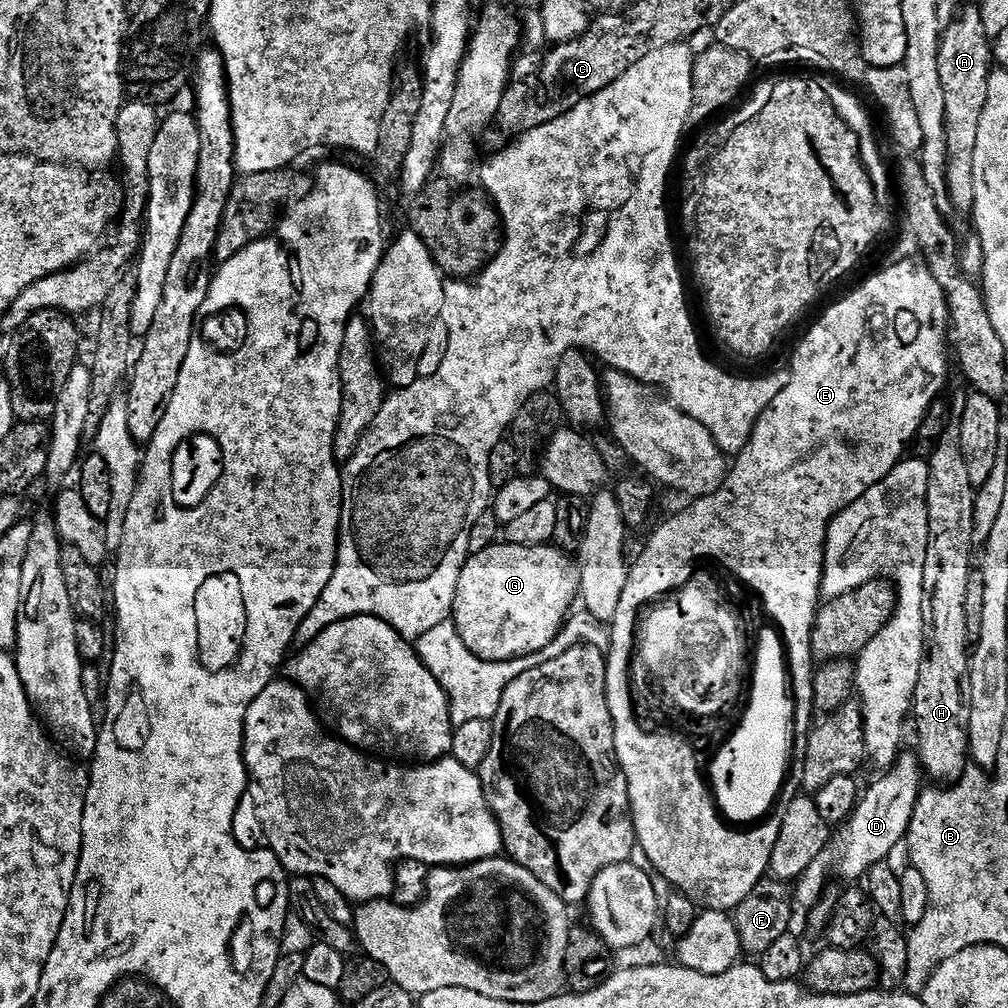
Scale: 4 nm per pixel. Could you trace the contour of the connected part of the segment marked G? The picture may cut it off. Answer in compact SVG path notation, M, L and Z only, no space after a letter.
M497 542L480 552L471 553L464 563L464 569L460 571L458 578L450 619L462 642L466 642L466 646L478 658L490 662L517 660L550 645L565 625L573 607L572 599L575 601L577 596L577 565L569 553L547 544L518 546Z

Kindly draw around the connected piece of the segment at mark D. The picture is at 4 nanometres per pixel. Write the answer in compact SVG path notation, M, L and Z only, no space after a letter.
M901 751L896 763L887 769L863 793L862 799L846 823L839 829L840 837L835 837L836 868L844 882L856 882L859 878L867 877L871 868L876 864L887 861L890 850L898 842L906 839L908 827L914 816L914 806L922 791L922 765L915 751Z

